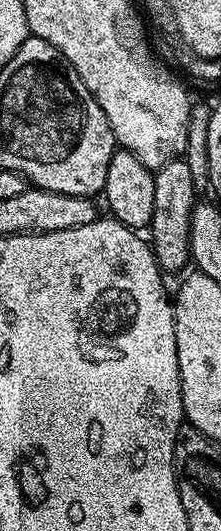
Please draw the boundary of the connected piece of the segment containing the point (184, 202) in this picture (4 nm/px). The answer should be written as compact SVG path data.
M176 157L164 166L154 171L156 189L152 193L152 201L156 204L152 208L152 221L148 228L148 242L150 250L154 252L154 260L158 262L163 272L178 271L185 263L191 262L190 257L190 214L194 211L196 192L192 185L192 173L188 169L185 158Z

